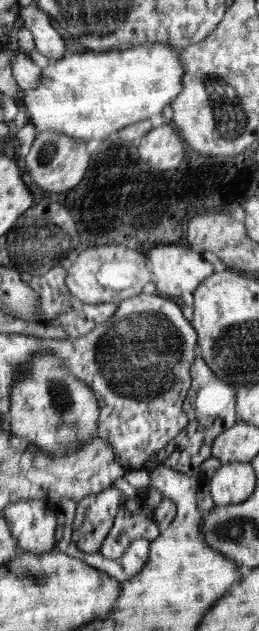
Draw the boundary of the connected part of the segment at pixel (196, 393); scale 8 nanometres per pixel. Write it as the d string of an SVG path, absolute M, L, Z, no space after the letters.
M196 352L196 358L190 371L192 388L186 395L183 410L189 421L186 427L166 445L162 454L162 465L175 472L196 477L201 474L202 463L212 456L212 443L218 434L233 427L241 418L235 410L236 390L228 383L218 379L206 361Z

